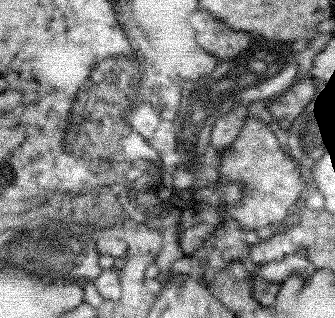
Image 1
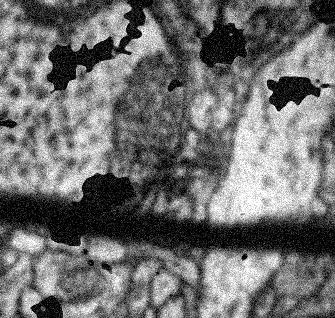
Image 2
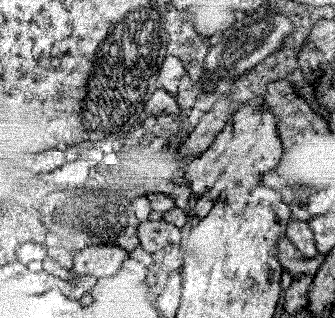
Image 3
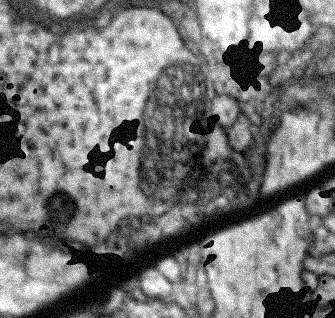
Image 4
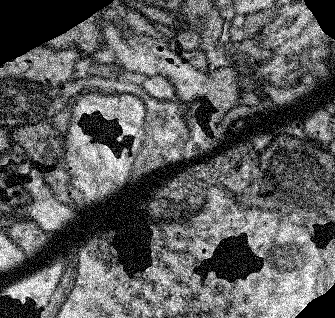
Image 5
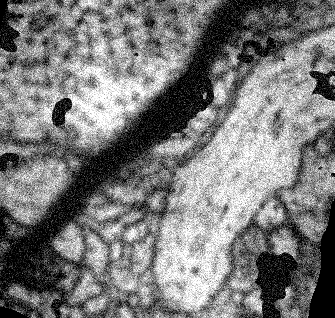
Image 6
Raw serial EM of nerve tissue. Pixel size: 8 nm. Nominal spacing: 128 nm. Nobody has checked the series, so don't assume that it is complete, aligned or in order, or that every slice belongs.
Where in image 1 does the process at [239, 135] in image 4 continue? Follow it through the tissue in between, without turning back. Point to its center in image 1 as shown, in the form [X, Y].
[163, 141]

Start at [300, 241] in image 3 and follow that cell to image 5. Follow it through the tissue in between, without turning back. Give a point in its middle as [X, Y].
[196, 58]

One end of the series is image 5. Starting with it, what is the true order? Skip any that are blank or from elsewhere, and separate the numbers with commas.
5, 1, 3, 4, 2, 6

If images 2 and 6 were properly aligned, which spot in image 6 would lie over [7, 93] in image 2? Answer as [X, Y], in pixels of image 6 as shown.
[70, 22]

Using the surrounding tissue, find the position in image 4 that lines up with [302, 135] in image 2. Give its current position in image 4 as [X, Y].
[332, 138]

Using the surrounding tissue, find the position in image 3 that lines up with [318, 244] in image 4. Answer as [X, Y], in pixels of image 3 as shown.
[305, 243]

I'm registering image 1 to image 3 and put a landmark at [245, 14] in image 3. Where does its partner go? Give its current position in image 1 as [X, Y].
[235, 56]

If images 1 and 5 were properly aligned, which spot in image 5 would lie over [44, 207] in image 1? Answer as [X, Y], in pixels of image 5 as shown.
[265, 204]

